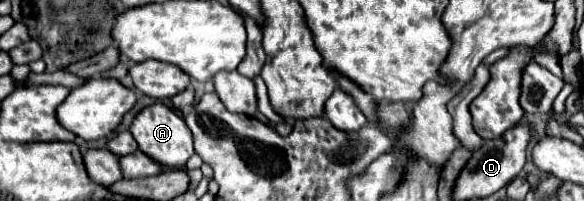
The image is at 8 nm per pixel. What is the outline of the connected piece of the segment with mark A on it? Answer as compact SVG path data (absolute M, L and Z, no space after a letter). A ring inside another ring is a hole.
M154 103L154 105L142 109L134 117L134 121L130 125L130 133L132 133L134 141L138 143L138 149L142 153L146 153L152 161L156 161L164 167L180 169L194 155L192 133L188 133L188 127L184 125L184 119L178 113L174 113L172 109L168 109L166 105L162 105L162 103Z

